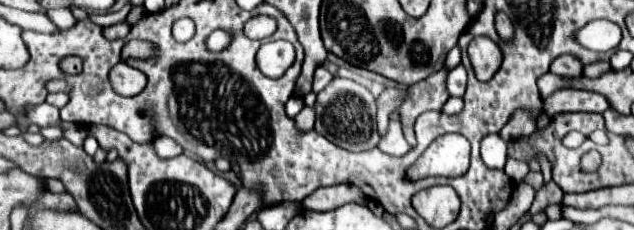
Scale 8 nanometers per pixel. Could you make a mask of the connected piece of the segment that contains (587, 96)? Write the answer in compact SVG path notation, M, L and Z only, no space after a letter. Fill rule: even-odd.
M561 89L555 91L551 97L543 99L543 111L553 117L557 113L573 113L573 111L591 111L603 113L609 109L609 103L603 95L593 91L577 91L577 89Z

